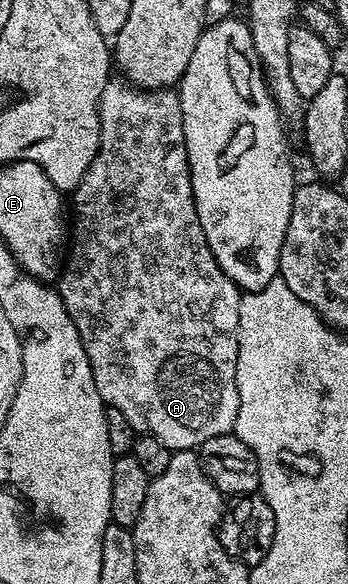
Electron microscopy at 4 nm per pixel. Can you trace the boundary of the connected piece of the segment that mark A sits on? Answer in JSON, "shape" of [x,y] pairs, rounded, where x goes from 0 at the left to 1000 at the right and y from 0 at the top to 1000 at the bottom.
{"shape":[[[316,135],[305,142],[305,149],[293,156],[293,170],[287,171],[287,243],[282,245],[282,259],[270,265],[270,272],[259,279],[247,300],[236,300],[236,313],[224,313],[224,320],[207,325],[201,342],[207,342],[207,351],[201,344],[201,414],[207,413],[207,428],[198,433],[193,428],[190,445],[181,449],[167,476],[167,500],[178,519],[190,526],[190,533],[201,539],[201,546],[213,546],[213,560],[224,560],[224,574],[236,580],[236,594],[247,601],[247,615],[259,615],[259,635],[270,642],[270,663],[282,663],[282,676],[299,687],[302,695],[339,697],[339,704],[351,704],[351,711],[362,711],[374,731],[385,731],[394,743],[454,752],[477,767],[497,772],[511,769],[560,771],[580,759],[592,759],[592,752],[615,752],[615,745],[670,740],[678,733],[678,712],[684,711],[684,656],[678,654],[684,580],[678,579],[678,562],[684,560],[684,546],[690,545],[684,526],[690,524],[695,497],[670,481],[649,478],[638,457],[626,457],[626,450],[603,430],[603,416],[592,416],[592,402],[580,396],[580,382],[569,382],[569,361],[557,348],[557,327],[552,325],[546,286],[540,284],[540,267],[534,265],[534,231],[529,229],[529,212],[523,211],[523,176],[517,175],[514,158],[503,151],[431,152],[417,156],[394,152],[391,147],[368,144],[353,135],[336,135],[336,139],[333,135]]]}

